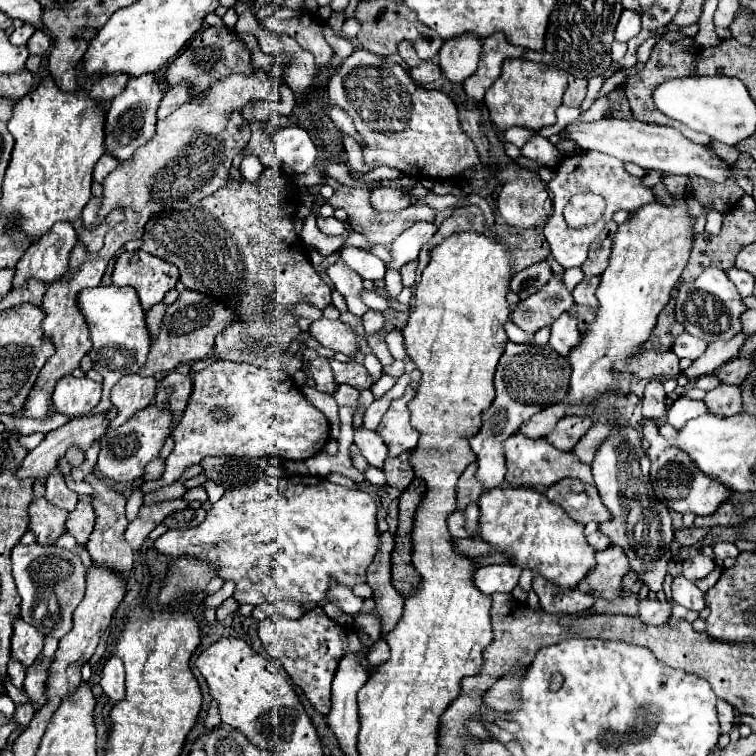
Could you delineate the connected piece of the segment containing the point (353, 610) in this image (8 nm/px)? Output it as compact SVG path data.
M331 585L327 599L347 615L357 615L359 609L363 607L363 599L353 595L351 587L345 587L345 585Z

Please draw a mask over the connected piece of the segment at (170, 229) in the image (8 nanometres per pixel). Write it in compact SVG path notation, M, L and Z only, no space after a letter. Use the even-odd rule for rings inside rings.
M271 169L271 175L261 175L257 185L249 181L235 183L229 179L229 183L211 197L205 197L199 203L181 211L175 209L169 213L153 215L145 227L143 247L141 247L145 253L175 265L181 273L181 283L187 289L195 289L211 297L227 299L231 305L235 305L239 313L245 315L245 321L237 321L217 335L215 353L219 355L219 359L245 361L271 371L287 371L289 375L303 369L303 361L287 353L291 341L299 335L299 327L297 327L297 317L283 311L283 307L305 297L315 307L323 309L325 305L331 303L331 289L311 267L307 249L303 243L299 243L301 239L293 231L293 217L299 205L297 199L299 195L301 193L293 177L289 177L283 171ZM269 299L279 299L279 309L273 313L261 311L263 303L267 303Z

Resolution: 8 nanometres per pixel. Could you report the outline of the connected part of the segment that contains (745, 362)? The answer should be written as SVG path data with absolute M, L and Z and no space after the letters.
M747 355L747 357L735 357L731 361L727 361L723 367L717 369L715 377L719 379L719 383L727 383L727 385L739 385L751 371L751 363L753 363L753 357Z

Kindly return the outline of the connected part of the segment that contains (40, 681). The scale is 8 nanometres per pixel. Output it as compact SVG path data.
M47 659L39 667L31 667L31 671L25 677L25 693L35 701L35 709L39 709L45 703L43 691L45 691L45 679L47 679L47 667L51 665L51 659Z

